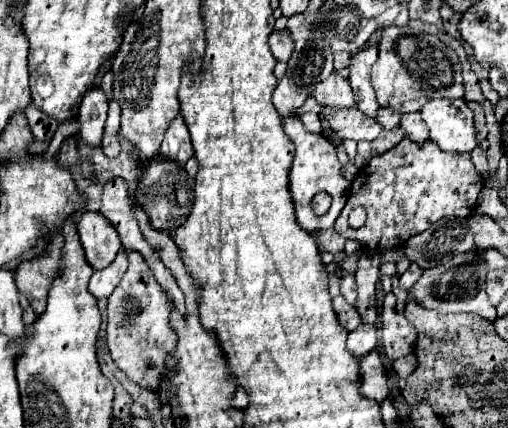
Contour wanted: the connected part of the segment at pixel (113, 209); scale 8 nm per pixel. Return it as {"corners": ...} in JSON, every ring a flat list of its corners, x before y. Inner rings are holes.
{"corners":[[113,178,113,180,109,180,107,184,105,184,105,190,103,190,103,204,101,204,101,214,115,226,115,230,117,230,117,234,119,234,119,238,121,238,121,244,123,244,123,248,125,250,135,250,135,252,139,252,141,256,143,256,143,260,147,262,147,266,151,268,151,272,153,272,153,276,155,276,155,280,159,282,159,286,169,294,169,298,173,300,173,304,175,304,175,308,185,316,185,296,183,296,183,292,181,292,181,288,177,286,177,282,175,282,175,278,173,278,173,274,165,268,165,264,161,262,161,258,159,258,159,254,147,244,147,240,143,238,143,234,141,234,141,230,139,230,139,226,137,226,137,220,135,220,135,214,133,214,133,210,131,210,131,198,129,198,129,188,127,188,127,184,125,184,125,180,123,178]]}

